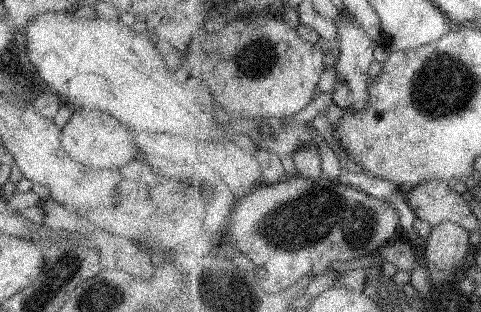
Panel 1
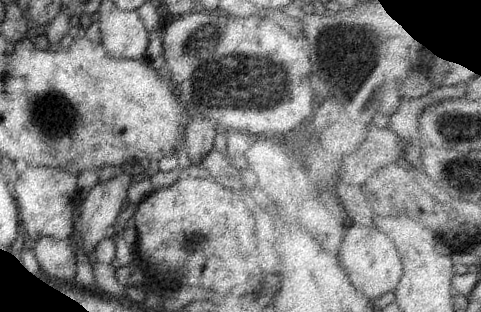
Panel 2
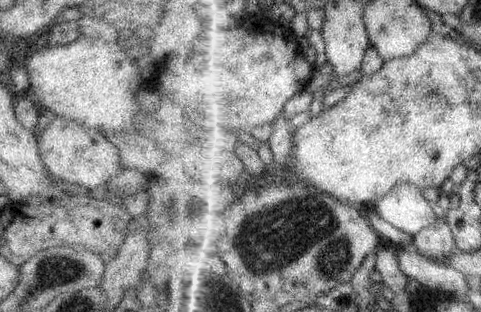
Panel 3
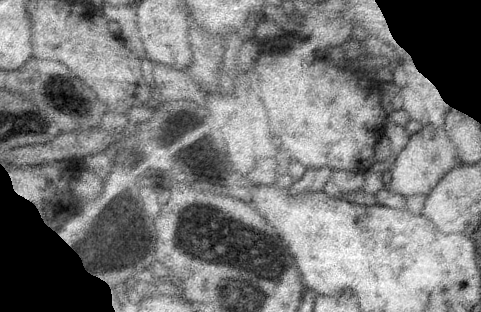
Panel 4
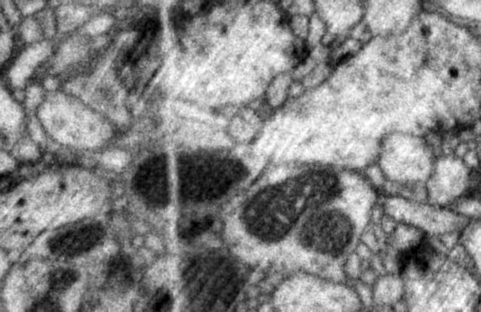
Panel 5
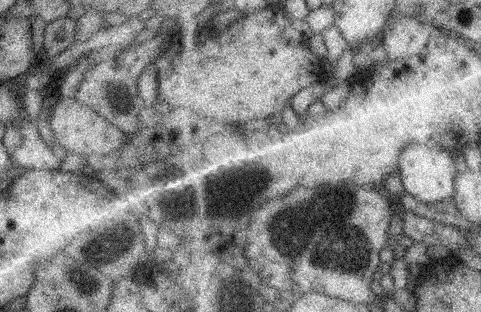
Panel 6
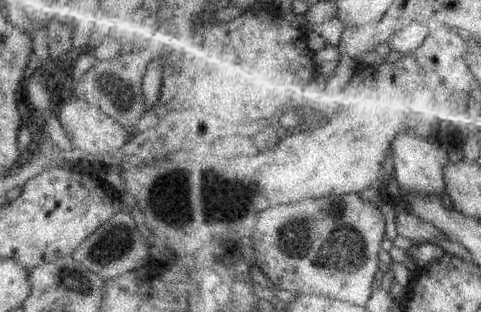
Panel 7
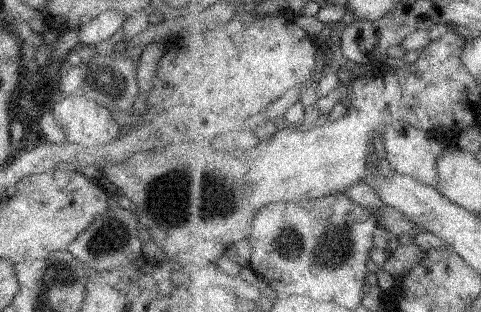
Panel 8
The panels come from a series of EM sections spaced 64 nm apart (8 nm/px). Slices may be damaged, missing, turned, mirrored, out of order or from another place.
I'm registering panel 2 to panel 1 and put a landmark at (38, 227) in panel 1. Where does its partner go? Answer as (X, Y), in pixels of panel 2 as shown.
(471, 221)

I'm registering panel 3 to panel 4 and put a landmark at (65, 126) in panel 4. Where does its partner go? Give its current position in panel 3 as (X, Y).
(94, 285)

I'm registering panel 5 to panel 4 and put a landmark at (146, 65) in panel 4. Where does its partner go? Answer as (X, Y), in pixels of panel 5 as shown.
(92, 164)

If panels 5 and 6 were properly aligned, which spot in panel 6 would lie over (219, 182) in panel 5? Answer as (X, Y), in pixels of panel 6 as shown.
(245, 193)

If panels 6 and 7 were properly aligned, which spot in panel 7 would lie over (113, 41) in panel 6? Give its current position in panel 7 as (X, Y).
(121, 38)

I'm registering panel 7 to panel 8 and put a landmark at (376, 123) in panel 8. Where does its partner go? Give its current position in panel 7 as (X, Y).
(380, 122)

